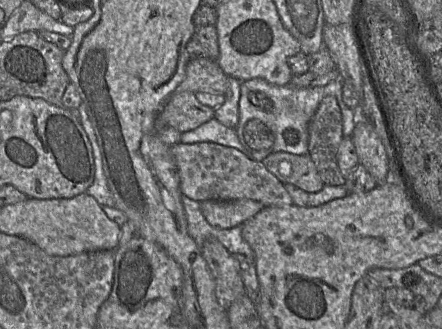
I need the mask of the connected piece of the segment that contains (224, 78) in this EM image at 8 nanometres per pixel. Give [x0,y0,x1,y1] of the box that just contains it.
[174,59,229,94]

